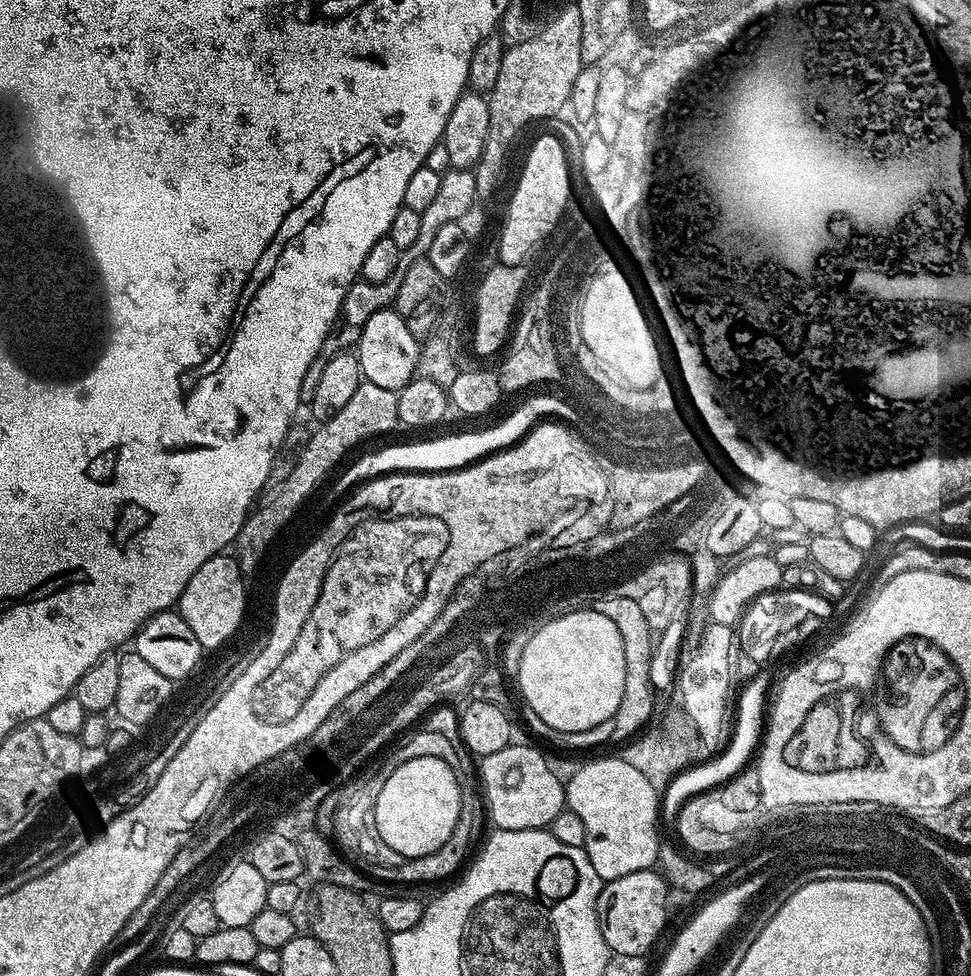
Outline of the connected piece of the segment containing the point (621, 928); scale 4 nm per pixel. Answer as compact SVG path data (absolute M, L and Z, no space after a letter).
M647 868L626 874L603 885L600 898L600 929L609 953L616 956L641 956L652 948L668 920L670 885L659 871Z

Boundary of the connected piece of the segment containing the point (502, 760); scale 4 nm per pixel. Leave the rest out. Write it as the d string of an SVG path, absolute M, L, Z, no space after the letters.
M531 743L523 744L507 744L502 750L498 750L495 754L483 757L478 764L478 780L482 785L482 799L486 805L486 816L489 821L496 823L495 827L499 830L530 830L531 828L547 829L554 822L554 818L558 818L560 812L566 808L566 784L565 781L554 777L552 771L546 766L546 755L543 751L539 752L536 748L531 748Z

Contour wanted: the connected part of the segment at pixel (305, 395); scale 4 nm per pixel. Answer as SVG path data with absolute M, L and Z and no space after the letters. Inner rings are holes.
M451 167L442 175L442 186L438 190L438 195L430 201L430 206L426 206L426 210L421 212L422 227L420 227L414 243L400 250L398 266L395 268L394 274L390 274L390 278L386 278L386 282L370 282L360 278L357 279L355 284L350 286L350 290L346 290L346 298L342 298L342 306L338 310L338 318L332 323L332 328L328 331L328 337L324 339L322 350L314 358L314 362L310 362L310 366L306 370L306 378L302 378L301 401L312 401L314 389L318 386L318 378L322 374L326 362L330 362L330 358L334 358L340 352L349 351L356 345L358 338L362 334L362 326L366 326L366 321L370 319L370 314L374 314L383 308L393 307L398 294L398 286L402 286L402 278L408 273L410 266L414 266L414 262L427 257L430 250L430 242L434 242L434 234L438 234L438 230L442 230L442 226L463 221L465 219L463 216L471 208L474 208L474 205L477 203L477 195L475 171L467 168Z

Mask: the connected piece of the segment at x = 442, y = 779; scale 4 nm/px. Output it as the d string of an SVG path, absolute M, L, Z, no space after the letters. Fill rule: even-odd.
M440 757L413 758L402 762L379 785L374 818L378 834L405 860L430 854L448 838L459 820L460 784L457 769Z

